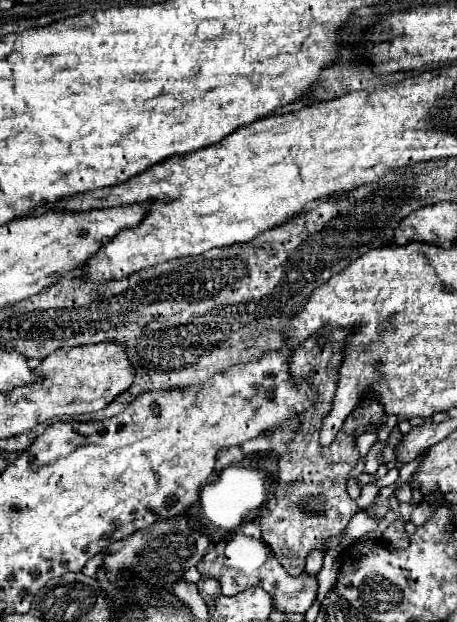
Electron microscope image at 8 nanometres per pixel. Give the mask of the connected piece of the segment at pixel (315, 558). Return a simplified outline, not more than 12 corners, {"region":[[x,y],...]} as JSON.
{"region":[[323,551],[307,555],[305,571],[317,575],[323,565]]}

